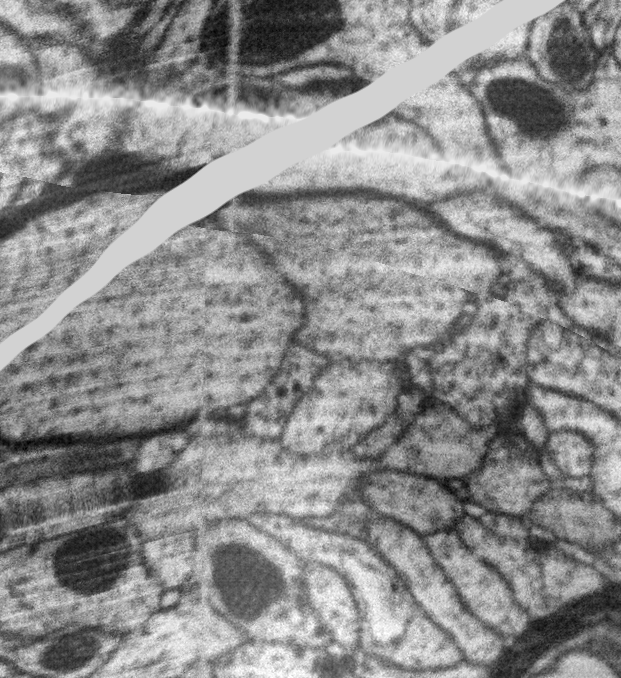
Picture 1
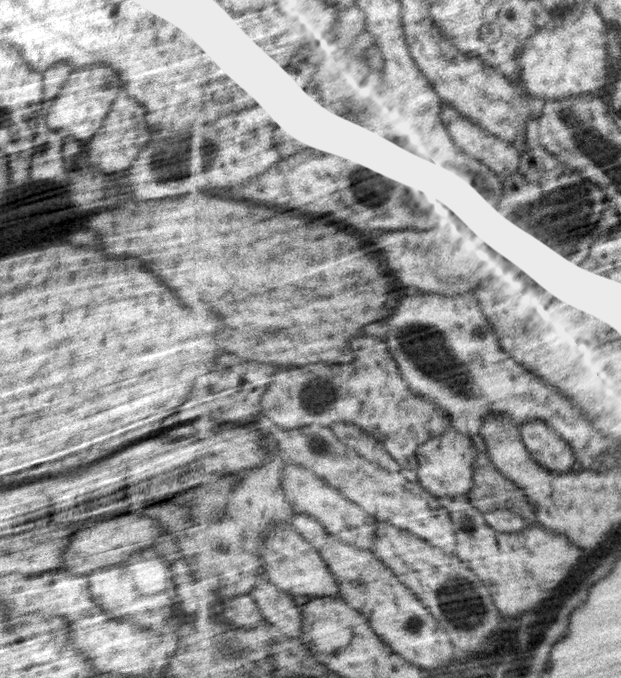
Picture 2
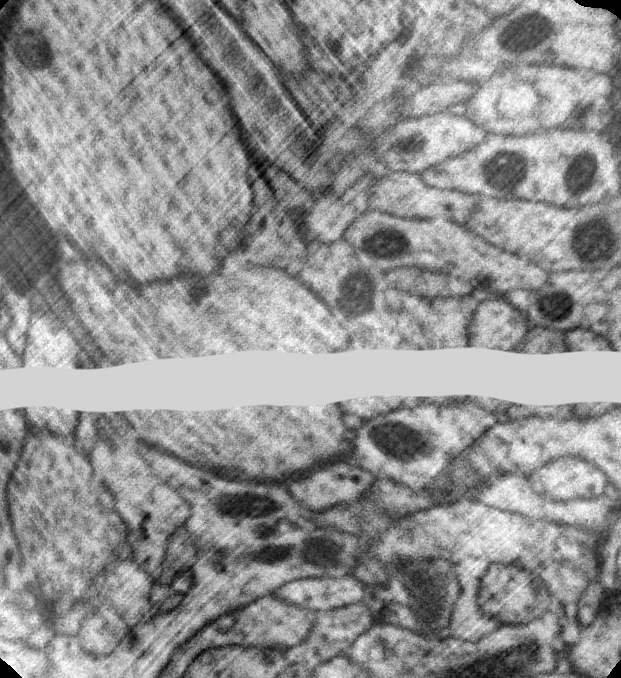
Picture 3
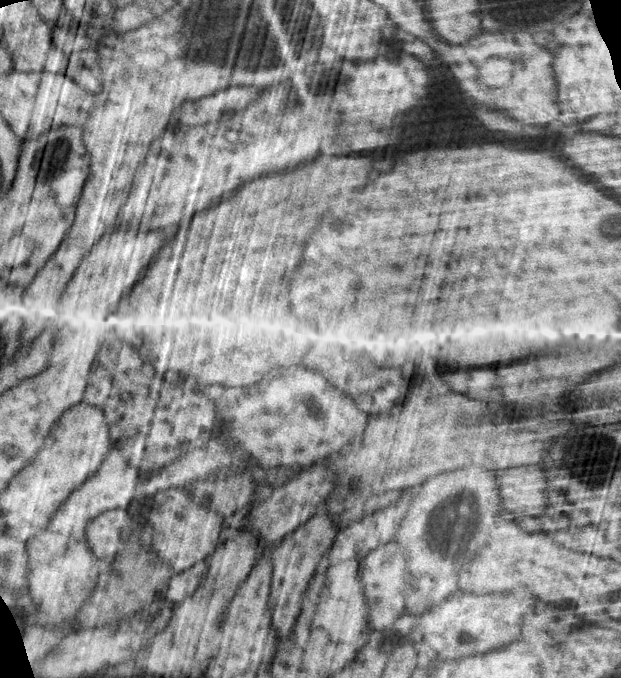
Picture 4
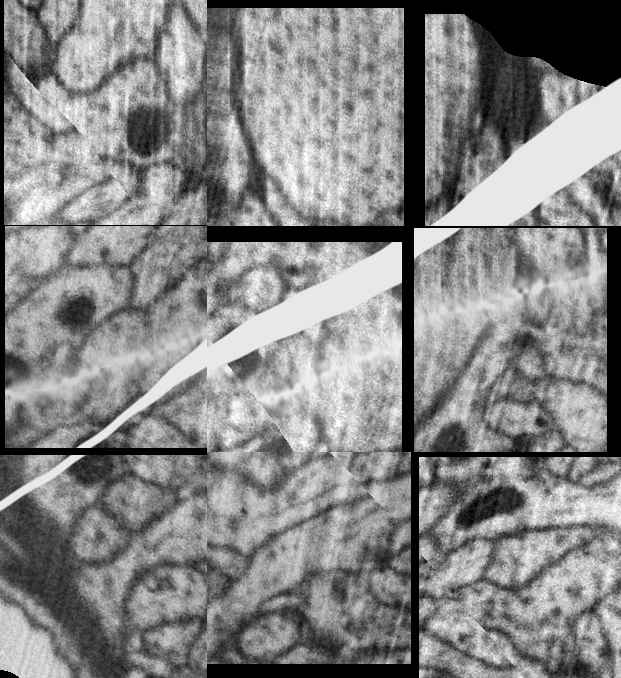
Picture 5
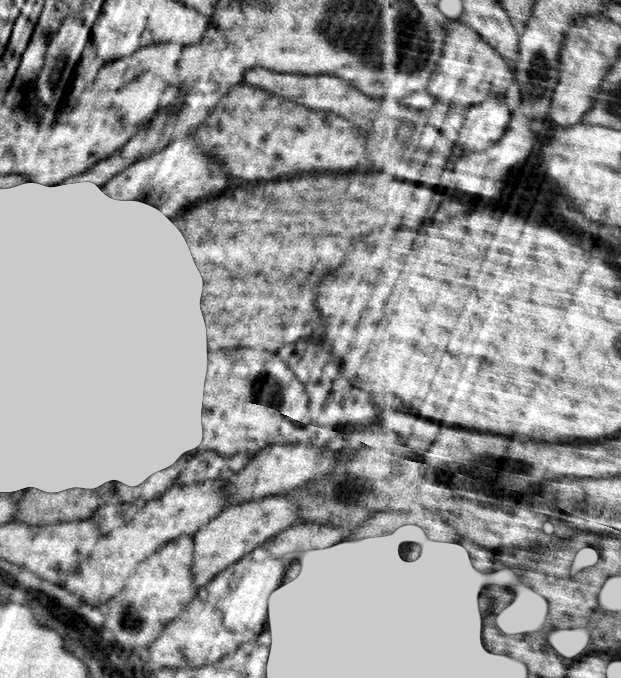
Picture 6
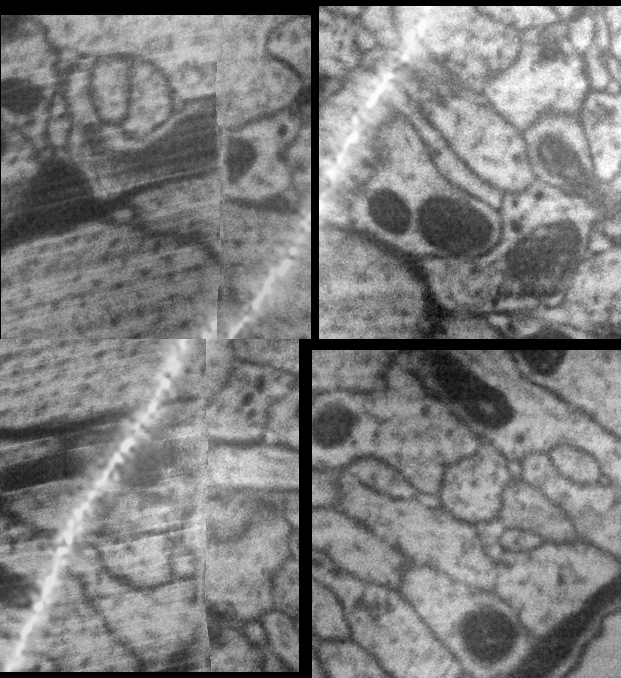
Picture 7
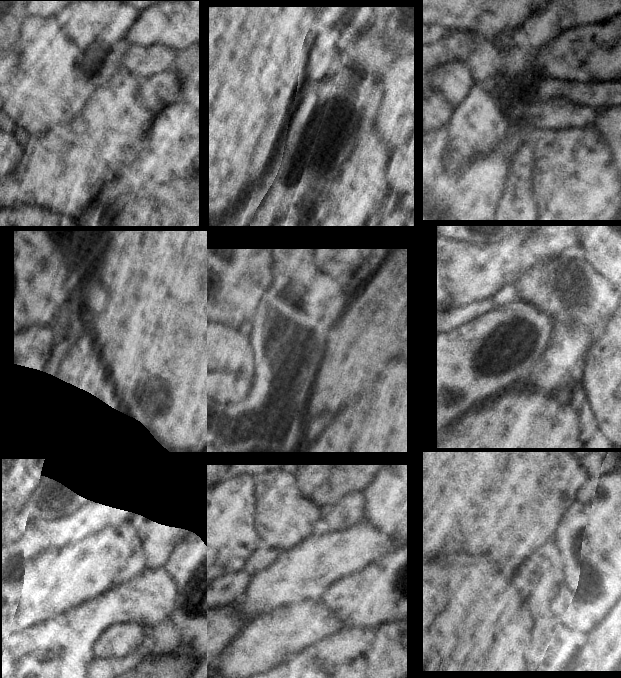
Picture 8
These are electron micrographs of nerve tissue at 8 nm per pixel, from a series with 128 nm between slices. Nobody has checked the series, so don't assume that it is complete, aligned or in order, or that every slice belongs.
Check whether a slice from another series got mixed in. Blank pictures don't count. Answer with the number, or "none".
none

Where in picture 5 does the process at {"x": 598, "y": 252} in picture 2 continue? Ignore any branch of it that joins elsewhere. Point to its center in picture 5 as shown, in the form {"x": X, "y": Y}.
{"x": 269, "y": 636}

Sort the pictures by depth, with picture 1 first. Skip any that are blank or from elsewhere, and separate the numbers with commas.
1, 4, 6, 8, 7, 2, 3, 5

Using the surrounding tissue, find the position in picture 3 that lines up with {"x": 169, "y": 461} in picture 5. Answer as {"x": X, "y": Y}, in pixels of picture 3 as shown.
{"x": 482, "y": 341}

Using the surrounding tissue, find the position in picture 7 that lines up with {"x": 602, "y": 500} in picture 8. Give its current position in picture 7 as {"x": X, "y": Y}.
{"x": 414, "y": 402}

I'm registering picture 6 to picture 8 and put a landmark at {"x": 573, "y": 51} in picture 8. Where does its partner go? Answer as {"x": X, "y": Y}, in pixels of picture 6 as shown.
{"x": 162, "y": 53}

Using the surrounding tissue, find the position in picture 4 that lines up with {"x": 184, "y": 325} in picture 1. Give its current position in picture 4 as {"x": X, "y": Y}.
{"x": 397, "y": 275}

